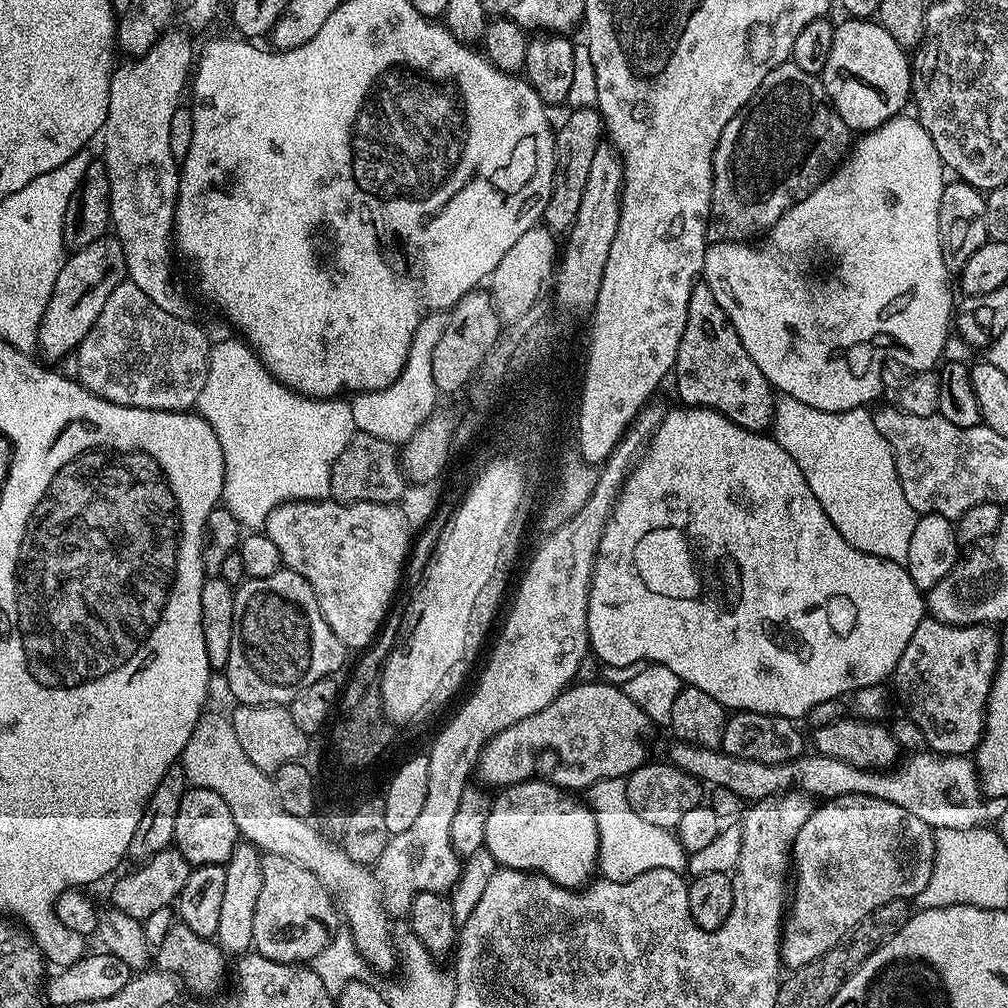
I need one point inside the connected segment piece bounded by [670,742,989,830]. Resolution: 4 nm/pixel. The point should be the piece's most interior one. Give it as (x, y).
(944, 791)

